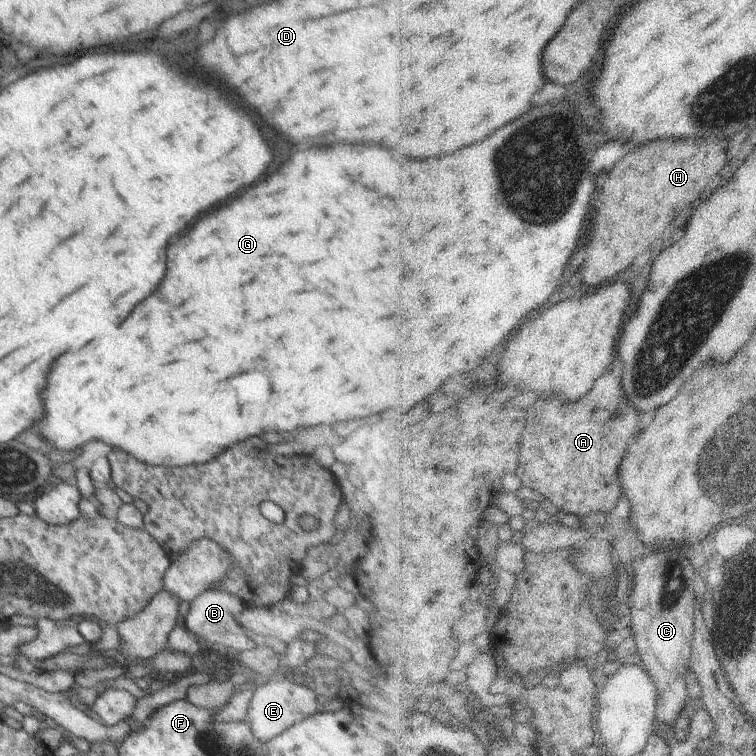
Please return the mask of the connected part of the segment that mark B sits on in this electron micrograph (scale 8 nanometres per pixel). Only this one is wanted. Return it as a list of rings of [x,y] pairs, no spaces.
[[[212,589],[203,592],[192,601],[190,612],[181,620],[181,623],[192,635],[195,635],[200,641],[208,643],[210,647],[234,650],[236,638],[238,638],[238,642],[246,640],[235,619],[236,612],[242,608],[242,600],[238,596]]]

